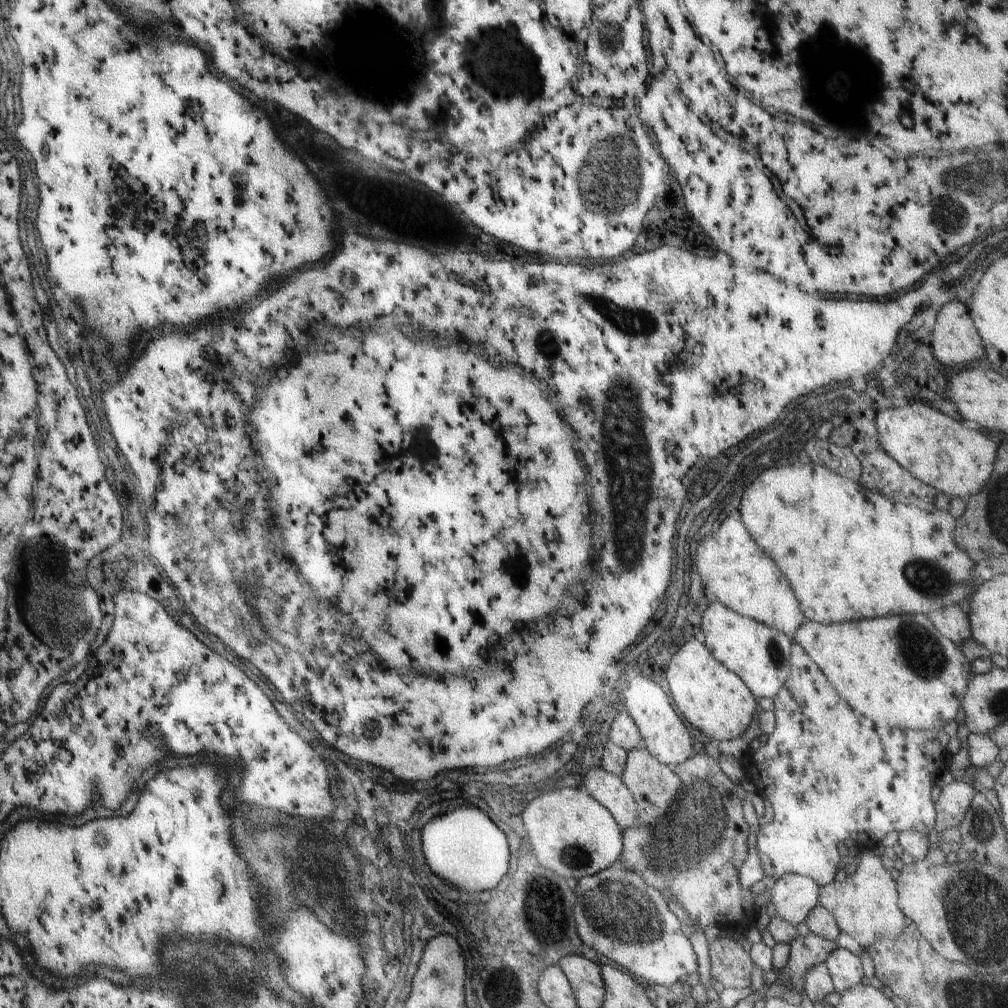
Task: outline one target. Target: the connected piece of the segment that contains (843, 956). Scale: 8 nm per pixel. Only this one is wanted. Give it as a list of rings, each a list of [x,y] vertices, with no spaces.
[[[839,946],[827,955],[823,964],[831,977],[832,991],[839,994],[859,983],[863,976],[859,957]]]

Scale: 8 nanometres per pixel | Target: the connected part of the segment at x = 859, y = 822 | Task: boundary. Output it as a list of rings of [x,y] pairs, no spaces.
[[[792,640],[788,665],[790,666],[789,676],[785,679],[783,686],[773,696],[773,716],[775,726],[773,732],[768,734],[765,744],[759,746],[755,752],[745,755],[743,761],[745,776],[754,785],[754,793],[763,799],[767,798],[773,808],[773,820],[769,823],[762,823],[756,834],[754,847],[765,877],[777,880],[781,875],[796,874],[810,878],[818,887],[833,881],[835,872],[839,872],[839,854],[837,844],[843,840],[853,840],[860,848],[870,849],[879,843],[879,840],[894,830],[898,834],[901,831],[914,830],[928,834],[932,829],[935,820],[934,802],[931,801],[931,788],[935,784],[935,778],[941,770],[946,769],[946,753],[939,748],[936,729],[900,729],[900,728],[875,728],[867,718],[855,714],[848,704],[843,702],[829,686],[827,679],[819,670],[819,667],[809,658],[809,655]]]

